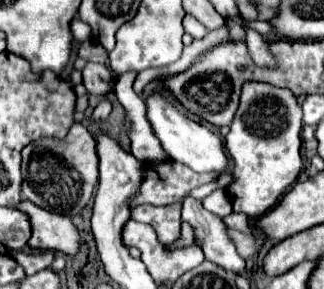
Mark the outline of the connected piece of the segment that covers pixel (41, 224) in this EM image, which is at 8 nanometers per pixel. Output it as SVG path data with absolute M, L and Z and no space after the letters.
M24 201L16 207L20 207L20 211L24 211L24 213L28 213L28 217L32 221L32 237L28 241L28 245L32 249L60 251L60 253L68 253L68 255L78 253L80 233L76 229L76 225L72 223L72 219L58 215L58 213L50 213L46 209L40 209L40 207L32 205L30 201Z

